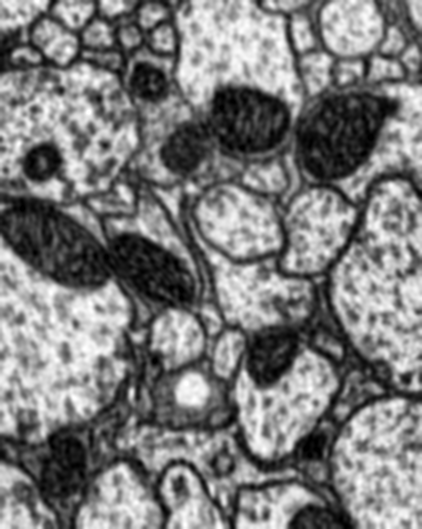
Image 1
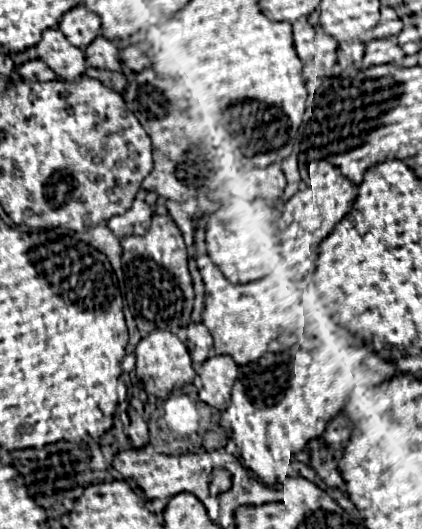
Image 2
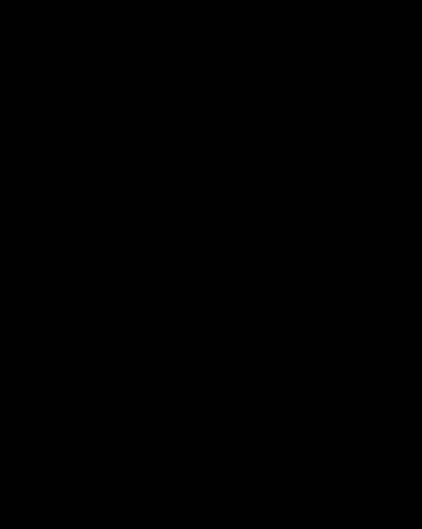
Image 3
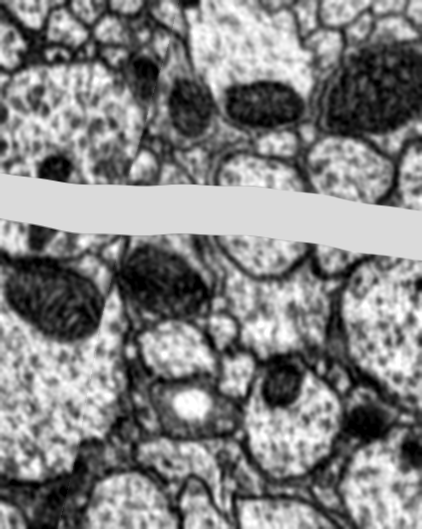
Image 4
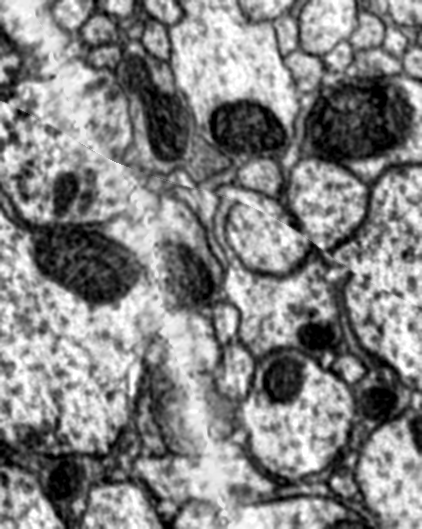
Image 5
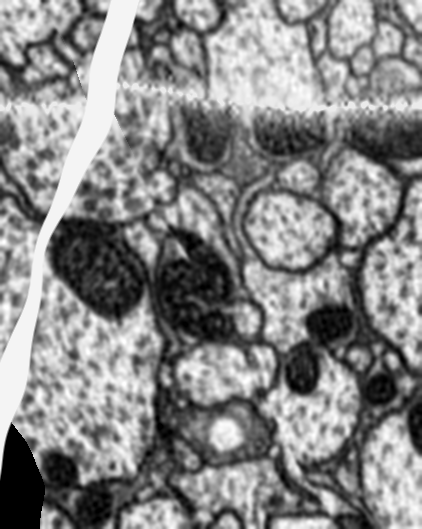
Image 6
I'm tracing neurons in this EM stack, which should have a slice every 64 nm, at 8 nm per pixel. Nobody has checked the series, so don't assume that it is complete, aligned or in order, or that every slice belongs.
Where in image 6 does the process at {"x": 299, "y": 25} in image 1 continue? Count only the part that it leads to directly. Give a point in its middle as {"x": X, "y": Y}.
{"x": 318, "y": 29}

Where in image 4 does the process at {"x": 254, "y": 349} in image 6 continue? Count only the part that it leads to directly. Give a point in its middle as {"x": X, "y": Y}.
{"x": 239, "y": 369}

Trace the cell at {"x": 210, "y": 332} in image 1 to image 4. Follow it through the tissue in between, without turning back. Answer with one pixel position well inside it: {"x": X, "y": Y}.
{"x": 223, "y": 329}

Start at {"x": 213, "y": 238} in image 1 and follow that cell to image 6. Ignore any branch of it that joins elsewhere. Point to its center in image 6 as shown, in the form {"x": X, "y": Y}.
{"x": 291, "y": 233}

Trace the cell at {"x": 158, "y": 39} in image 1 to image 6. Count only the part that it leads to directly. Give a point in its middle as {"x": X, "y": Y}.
{"x": 186, "y": 44}

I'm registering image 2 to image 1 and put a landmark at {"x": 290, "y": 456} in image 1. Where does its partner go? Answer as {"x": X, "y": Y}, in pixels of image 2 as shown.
{"x": 296, "y": 449}

